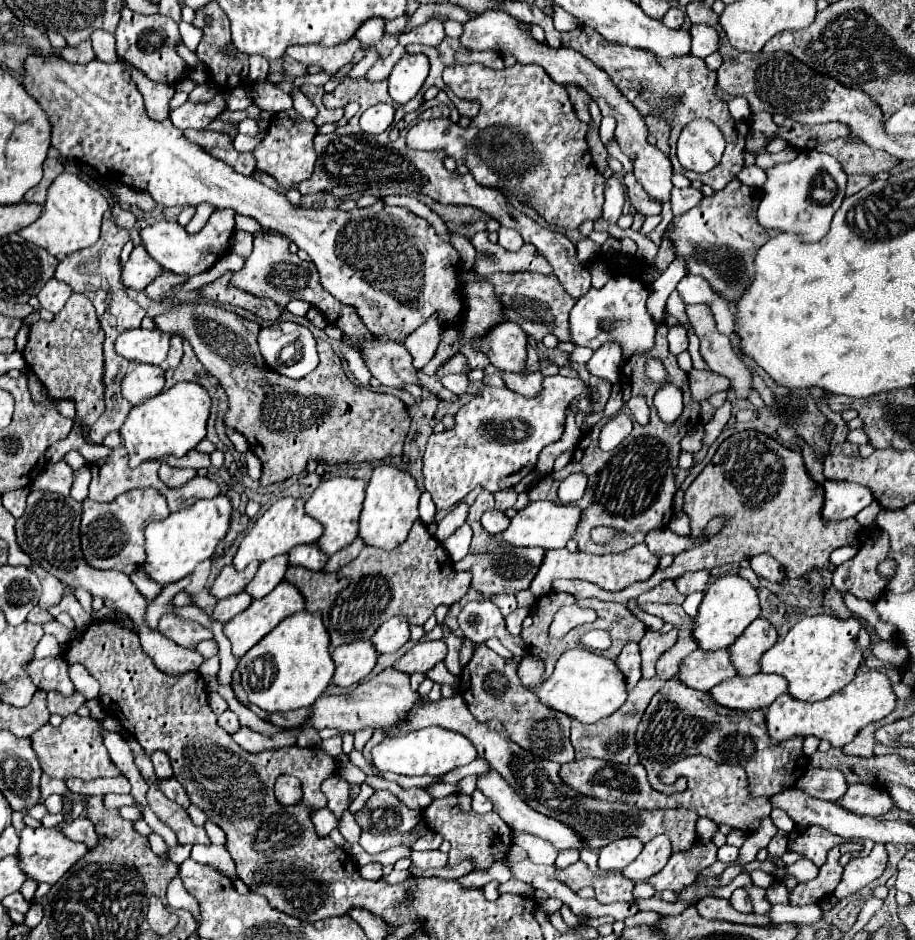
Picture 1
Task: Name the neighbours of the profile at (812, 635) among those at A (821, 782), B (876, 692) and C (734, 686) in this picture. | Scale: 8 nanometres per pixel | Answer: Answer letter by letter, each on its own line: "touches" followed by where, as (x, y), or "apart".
A: apart
B: touches (823, 698)
C: touches (779, 675)

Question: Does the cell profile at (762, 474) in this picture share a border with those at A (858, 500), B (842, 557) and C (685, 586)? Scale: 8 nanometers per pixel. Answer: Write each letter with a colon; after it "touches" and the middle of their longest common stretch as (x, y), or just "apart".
A: touches (823, 506)
B: touches (839, 548)
C: touches (692, 571)

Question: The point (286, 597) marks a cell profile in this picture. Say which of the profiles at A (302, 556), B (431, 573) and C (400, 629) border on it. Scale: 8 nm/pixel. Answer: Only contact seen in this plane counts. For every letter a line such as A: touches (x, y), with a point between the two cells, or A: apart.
A: apart
B: touches (298, 590)
C: apart

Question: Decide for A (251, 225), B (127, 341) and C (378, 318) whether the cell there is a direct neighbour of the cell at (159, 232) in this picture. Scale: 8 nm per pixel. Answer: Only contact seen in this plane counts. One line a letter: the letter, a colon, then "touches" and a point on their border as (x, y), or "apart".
A: touches (235, 222)
B: apart
C: touches (227, 208)

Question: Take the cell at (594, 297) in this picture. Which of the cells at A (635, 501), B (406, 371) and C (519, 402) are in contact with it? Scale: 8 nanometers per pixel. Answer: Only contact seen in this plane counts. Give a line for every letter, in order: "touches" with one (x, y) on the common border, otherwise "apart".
A: touches (645, 351)
B: apart
C: apart

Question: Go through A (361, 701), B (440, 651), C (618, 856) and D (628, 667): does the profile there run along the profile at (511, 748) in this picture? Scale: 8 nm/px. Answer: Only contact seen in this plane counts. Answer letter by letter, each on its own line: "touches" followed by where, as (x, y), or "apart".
A: touches (404, 717)
B: apart
C: touches (622, 837)
D: apart

